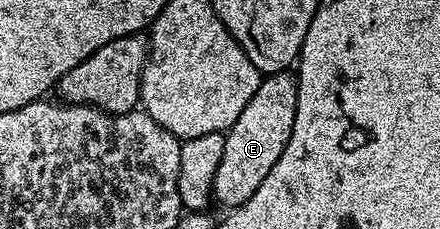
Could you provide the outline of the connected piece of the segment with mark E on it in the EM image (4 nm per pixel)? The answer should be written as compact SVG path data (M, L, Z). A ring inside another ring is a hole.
M291 73L261 77L258 92L254 92L250 104L242 108L242 116L238 116L238 120L234 120L234 124L224 134L224 151L213 190L217 203L221 202L224 208L231 208L246 204L246 200L254 196L258 184L262 184L270 168L278 164L278 156L282 156L290 140L297 104L296 79Z

